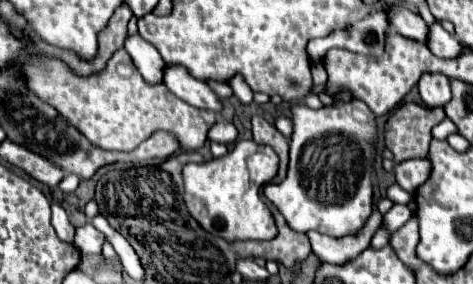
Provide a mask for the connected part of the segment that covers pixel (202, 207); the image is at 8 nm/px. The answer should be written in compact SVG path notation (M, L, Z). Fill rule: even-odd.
M238 140L234 150L222 158L184 166L182 178L186 210L202 230L220 236L226 242L272 240L278 230L270 210L266 208L262 186L268 184L276 172L278 154L270 146L260 146L252 140Z

